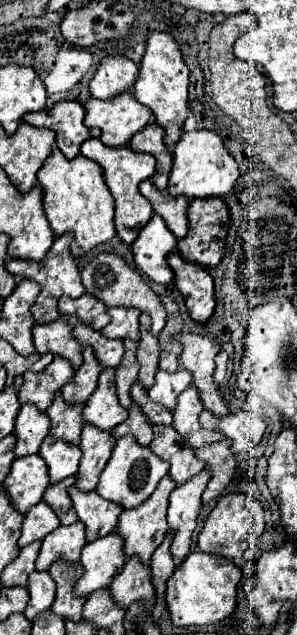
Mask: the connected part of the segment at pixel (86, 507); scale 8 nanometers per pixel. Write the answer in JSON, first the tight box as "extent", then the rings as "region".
{"extent":[69,484,123,542],"region":[[[75,484],[71,486],[69,496],[73,500],[79,520],[87,528],[87,542],[93,542],[93,540],[109,534],[117,526],[119,514],[123,510],[119,504],[99,498],[99,494],[95,490],[83,492]]]}

